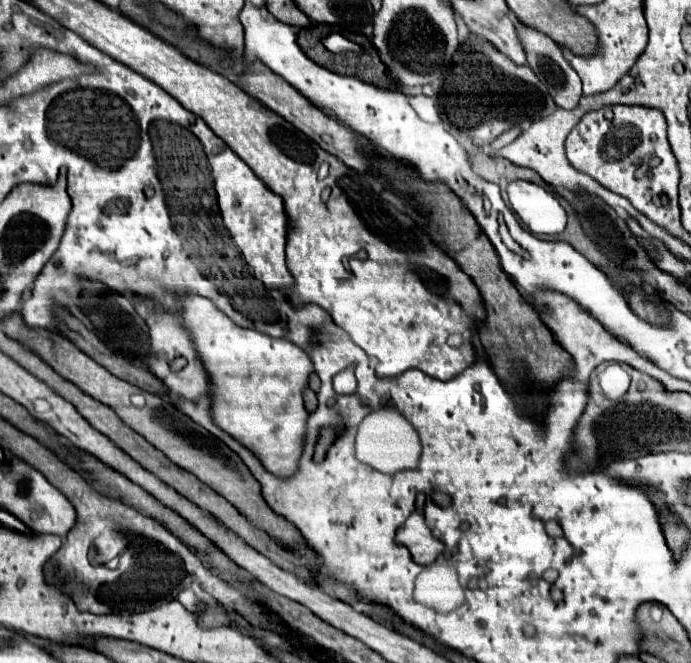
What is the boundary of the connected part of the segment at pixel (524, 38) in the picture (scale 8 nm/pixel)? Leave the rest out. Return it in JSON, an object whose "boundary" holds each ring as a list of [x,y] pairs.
{"boundary":[[[516,22],[516,30],[524,46],[524,52],[526,56],[530,56],[530,60],[534,60],[536,56],[562,56],[562,48],[550,36],[542,34],[540,30],[530,28],[522,22]]]}

